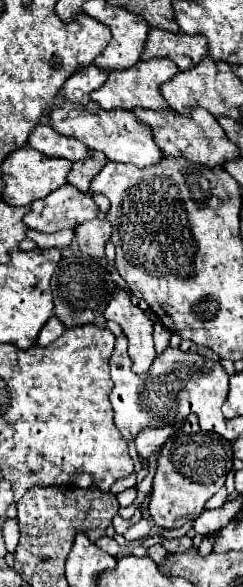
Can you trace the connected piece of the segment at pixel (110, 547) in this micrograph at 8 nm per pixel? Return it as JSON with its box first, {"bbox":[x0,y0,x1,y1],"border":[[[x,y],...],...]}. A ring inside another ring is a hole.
{"bbox":[95,536,121,558],"border":[[[103,536],[103,538],[99,538],[95,544],[97,544],[101,550],[105,550],[107,554],[115,556],[115,558],[121,554],[121,546],[119,546],[119,544],[117,544],[113,538],[109,538],[109,536]]]}

